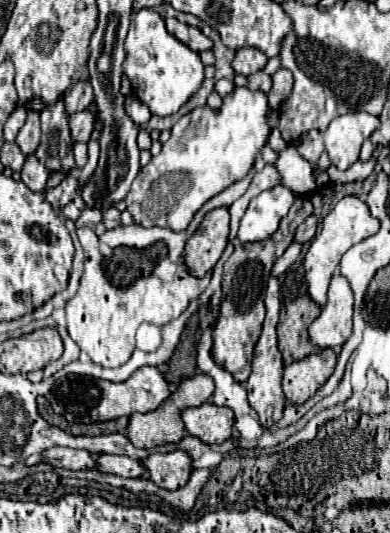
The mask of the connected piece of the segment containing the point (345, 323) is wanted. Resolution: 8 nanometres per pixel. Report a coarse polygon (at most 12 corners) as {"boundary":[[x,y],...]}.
{"boundary":[[336,272],[328,302],[308,328],[318,348],[352,332],[350,284]]}

